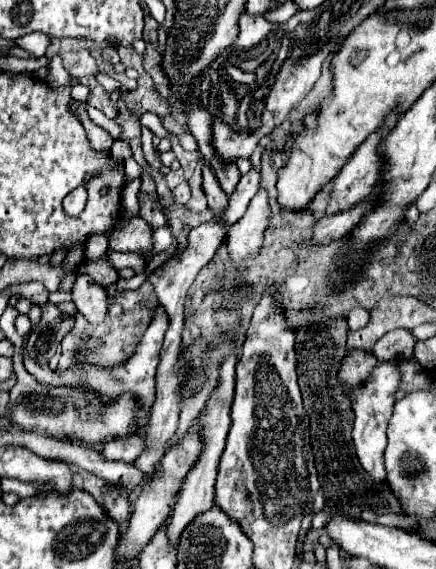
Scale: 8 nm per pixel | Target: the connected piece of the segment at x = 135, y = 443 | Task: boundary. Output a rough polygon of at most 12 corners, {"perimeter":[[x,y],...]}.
{"perimeter":[[143,436],[105,442],[103,456],[131,464],[145,450]]}

